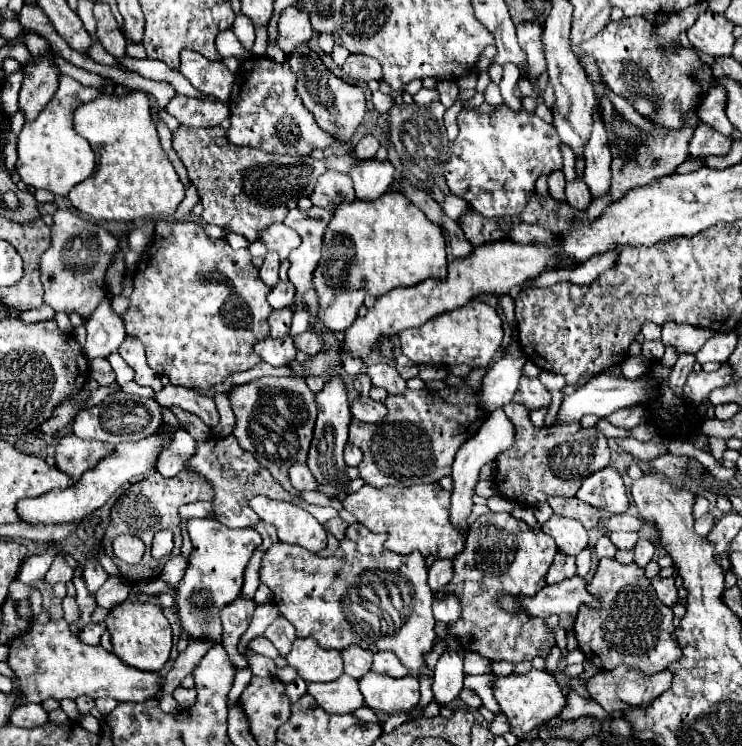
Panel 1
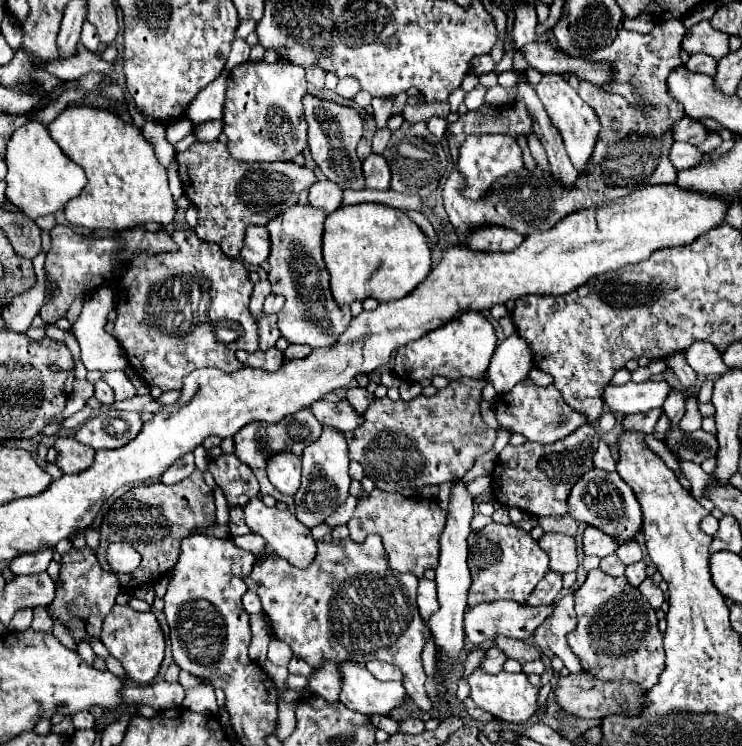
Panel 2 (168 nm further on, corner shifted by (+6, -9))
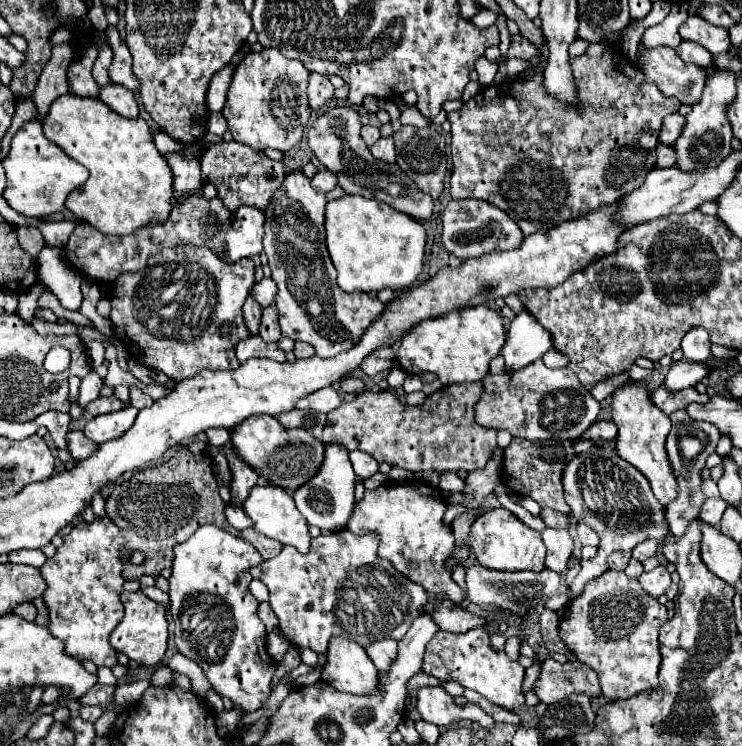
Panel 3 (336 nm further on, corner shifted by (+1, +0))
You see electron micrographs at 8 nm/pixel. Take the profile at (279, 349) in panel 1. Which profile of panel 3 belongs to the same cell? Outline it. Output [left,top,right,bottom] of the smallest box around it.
[237,336,285,362]

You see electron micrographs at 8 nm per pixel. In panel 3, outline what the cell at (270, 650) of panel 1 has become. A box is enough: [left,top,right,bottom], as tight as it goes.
[257,602,277,632]

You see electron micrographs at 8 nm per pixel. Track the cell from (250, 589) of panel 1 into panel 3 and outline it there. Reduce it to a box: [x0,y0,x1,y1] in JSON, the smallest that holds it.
[225,504,253,528]

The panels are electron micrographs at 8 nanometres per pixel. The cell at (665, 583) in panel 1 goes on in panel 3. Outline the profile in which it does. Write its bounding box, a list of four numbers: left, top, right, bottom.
[639,566,671,598]

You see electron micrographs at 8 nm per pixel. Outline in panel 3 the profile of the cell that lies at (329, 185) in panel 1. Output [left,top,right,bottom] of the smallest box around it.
[311,168,337,192]

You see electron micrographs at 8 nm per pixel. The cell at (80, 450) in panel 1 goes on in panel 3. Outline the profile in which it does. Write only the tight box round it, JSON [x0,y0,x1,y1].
[67,430,97,460]

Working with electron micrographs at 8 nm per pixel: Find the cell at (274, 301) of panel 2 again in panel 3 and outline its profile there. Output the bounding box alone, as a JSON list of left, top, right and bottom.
[251,278,277,308]

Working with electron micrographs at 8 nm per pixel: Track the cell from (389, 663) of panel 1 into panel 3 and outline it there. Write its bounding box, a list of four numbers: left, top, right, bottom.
[365,638,397,672]

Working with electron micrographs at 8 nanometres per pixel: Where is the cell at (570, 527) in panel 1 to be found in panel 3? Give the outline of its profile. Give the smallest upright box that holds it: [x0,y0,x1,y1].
[541,528,573,574]

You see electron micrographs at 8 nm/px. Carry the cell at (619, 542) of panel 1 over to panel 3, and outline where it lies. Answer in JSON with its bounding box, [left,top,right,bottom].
[633,540,657,562]

